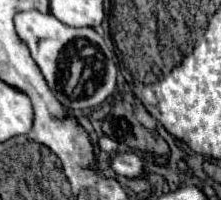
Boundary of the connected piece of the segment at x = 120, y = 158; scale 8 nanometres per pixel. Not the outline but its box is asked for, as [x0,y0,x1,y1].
[110,153,144,177]

